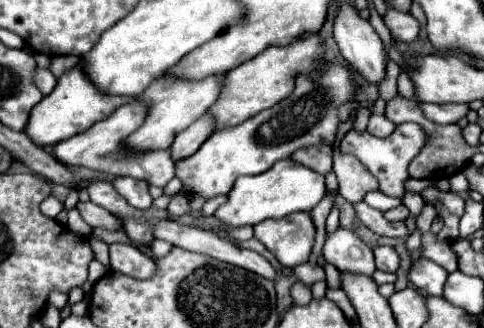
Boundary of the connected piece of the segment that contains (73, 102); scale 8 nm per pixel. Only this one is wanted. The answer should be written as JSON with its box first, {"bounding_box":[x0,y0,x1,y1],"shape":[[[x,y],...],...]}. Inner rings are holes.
{"bounding_box":[25,66,131,148],"shape":[[[75,66],[73,70],[65,72],[57,80],[55,90],[49,96],[45,96],[31,110],[31,116],[25,126],[25,134],[39,148],[53,146],[57,142],[67,140],[69,136],[75,136],[75,134],[91,128],[97,120],[105,120],[105,116],[111,116],[121,104],[129,104],[129,100],[131,98],[127,98],[127,96],[105,96],[105,94],[97,92],[97,88],[93,88],[93,84],[89,84],[89,80],[85,80],[81,68]]]}

